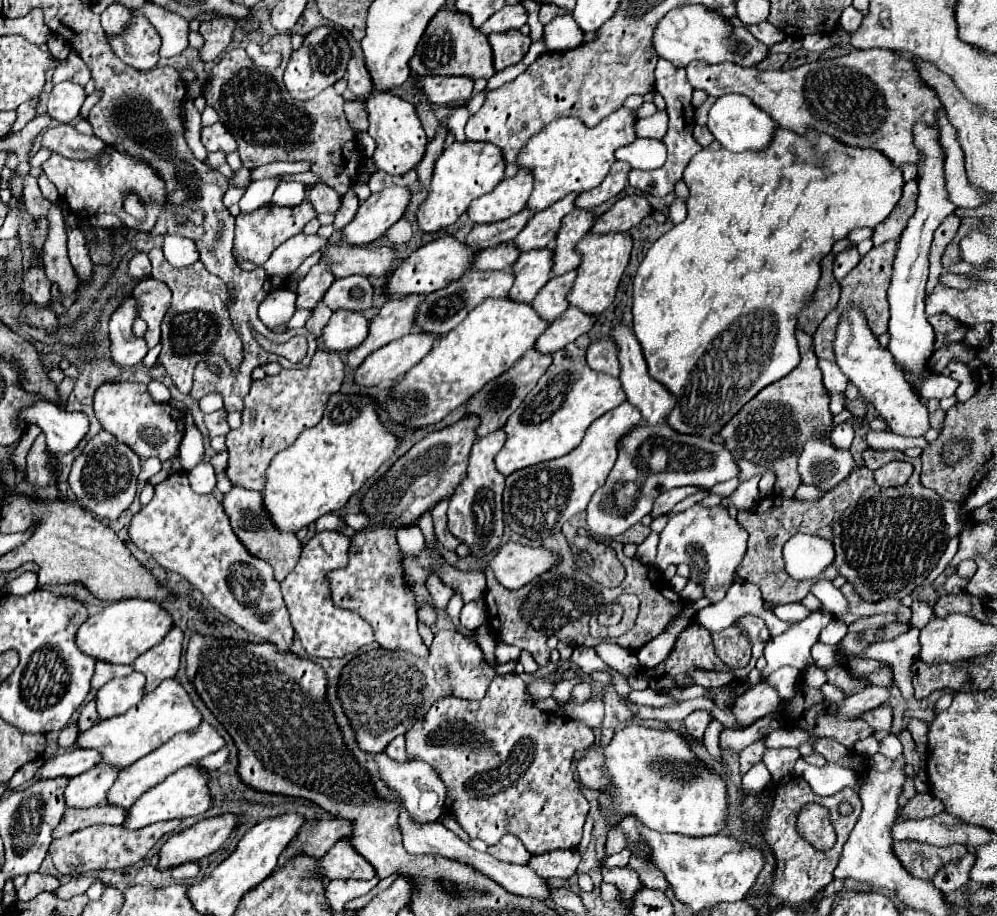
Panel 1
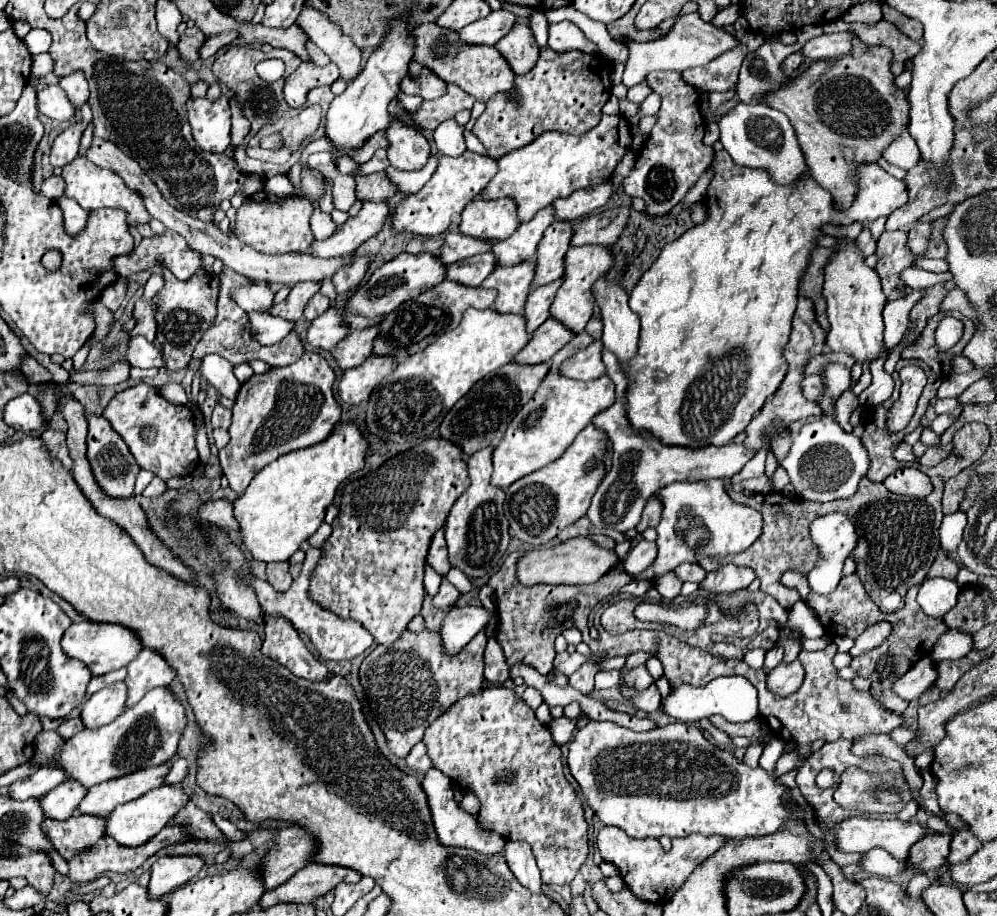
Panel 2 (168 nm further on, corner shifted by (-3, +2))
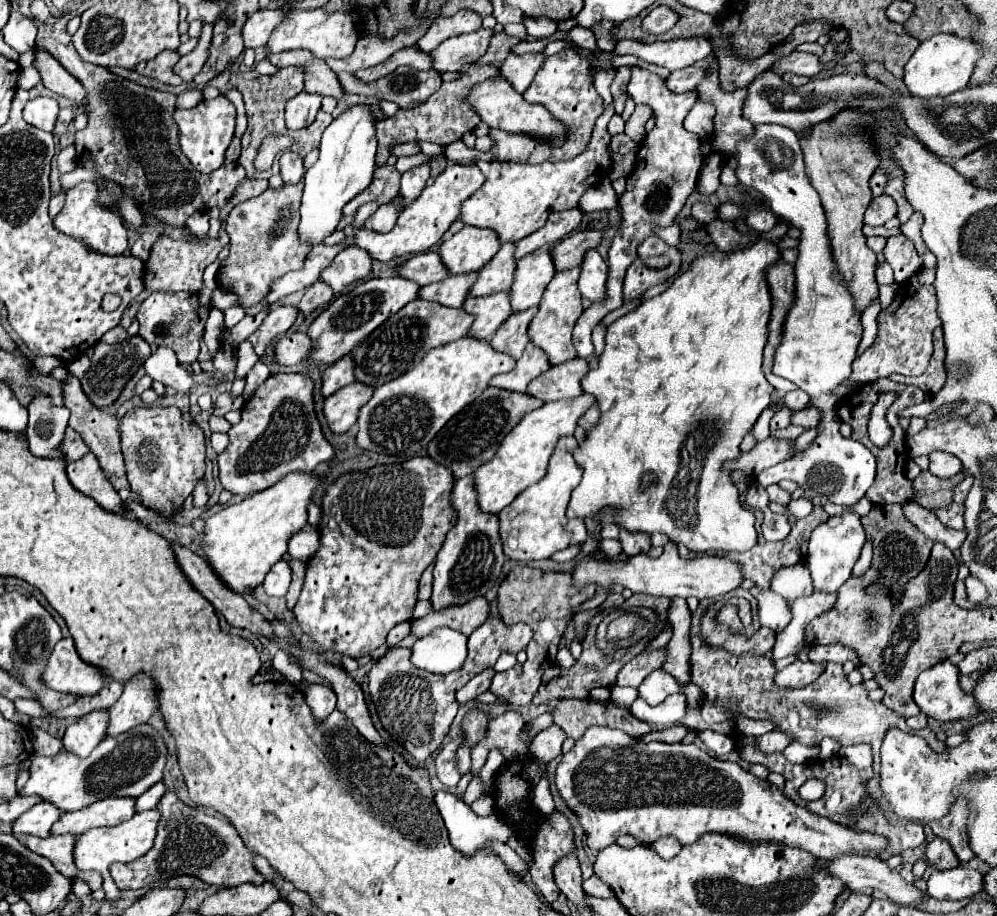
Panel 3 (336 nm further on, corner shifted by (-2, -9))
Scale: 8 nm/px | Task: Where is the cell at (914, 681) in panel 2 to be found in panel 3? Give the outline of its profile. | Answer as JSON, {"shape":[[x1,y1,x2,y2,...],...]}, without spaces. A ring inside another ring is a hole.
{"shape":[[947,659,943,663,937,663,933,667,929,667,927,671,923,671,917,677,915,683,915,703,919,705,919,709,923,713,927,713,931,719,937,721,957,721,957,719,971,719,975,715,981,713,981,709,977,707,977,701,973,699,973,695,967,695,961,687,959,687,959,669]]}

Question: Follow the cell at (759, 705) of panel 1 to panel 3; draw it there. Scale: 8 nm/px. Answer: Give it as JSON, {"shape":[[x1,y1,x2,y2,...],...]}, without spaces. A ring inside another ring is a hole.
{"shape":[[795,661,789,667,785,667,783,671,779,671,775,675,775,683,779,687,805,687,809,683,813,683,821,673,825,671,823,663,811,663,811,661]]}

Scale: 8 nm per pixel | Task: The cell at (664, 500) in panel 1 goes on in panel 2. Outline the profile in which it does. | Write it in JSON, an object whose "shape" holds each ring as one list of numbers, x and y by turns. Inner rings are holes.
{"shape":[[652,496,644,508,644,514,642,514,642,520,640,524,636,526,638,532,644,532,646,528,656,528,662,520,662,502,658,496]]}

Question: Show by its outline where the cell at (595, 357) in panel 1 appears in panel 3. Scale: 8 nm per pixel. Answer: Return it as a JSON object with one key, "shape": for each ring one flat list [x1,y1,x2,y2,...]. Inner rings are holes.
{"shape":[[577,357,567,363,555,365,549,371,541,373,537,379,533,379,527,387,527,395,537,397,541,401,557,401,557,399,569,399,579,397,583,393,581,379,585,377,585,371,589,371,589,365,585,359]]}

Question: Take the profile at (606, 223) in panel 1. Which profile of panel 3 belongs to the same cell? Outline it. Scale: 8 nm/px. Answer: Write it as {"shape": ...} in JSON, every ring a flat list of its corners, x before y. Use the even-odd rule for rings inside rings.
{"shape":[[579,231,571,237,565,237,549,251,549,255,553,255,555,271,579,267,585,251,595,249,599,241,601,241,601,231]]}

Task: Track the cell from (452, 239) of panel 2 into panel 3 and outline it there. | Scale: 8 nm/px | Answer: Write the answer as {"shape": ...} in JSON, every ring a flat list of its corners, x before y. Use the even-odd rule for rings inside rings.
{"shape":[[435,251,413,255,407,261,399,263,397,265,397,275,417,283,419,287,429,285,429,283,437,283,439,279,447,277,445,267,439,259,439,253,435,253]]}

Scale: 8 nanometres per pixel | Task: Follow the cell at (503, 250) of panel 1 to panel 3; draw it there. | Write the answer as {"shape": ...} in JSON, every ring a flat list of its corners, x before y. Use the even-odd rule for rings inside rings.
{"shape":[[469,273,469,275,453,275,447,277,439,283,431,283,427,287,419,289,419,297,425,301,435,301,441,303,445,307,461,307,461,303,465,301,469,287,475,283,477,273]]}

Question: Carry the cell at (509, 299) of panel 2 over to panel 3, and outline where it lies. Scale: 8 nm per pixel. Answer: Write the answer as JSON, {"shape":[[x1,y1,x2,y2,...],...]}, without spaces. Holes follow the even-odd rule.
{"shape":[[493,293,489,297,469,297,463,303,465,313,473,315,473,327,469,327,469,337,491,339,497,327,511,315,509,293]]}

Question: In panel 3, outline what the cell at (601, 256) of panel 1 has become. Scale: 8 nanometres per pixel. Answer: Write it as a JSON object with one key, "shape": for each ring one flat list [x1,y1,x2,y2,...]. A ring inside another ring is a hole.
{"shape":[[577,267,555,273,555,277,545,287,545,293,541,297,537,315,529,323,529,331,527,331,529,339,545,351,551,365,559,365,559,363,565,363,565,361,577,357,577,351,575,351,573,341,571,341,571,331,573,331,577,319,583,313,581,295,577,291,577,279,579,279,579,269]]}

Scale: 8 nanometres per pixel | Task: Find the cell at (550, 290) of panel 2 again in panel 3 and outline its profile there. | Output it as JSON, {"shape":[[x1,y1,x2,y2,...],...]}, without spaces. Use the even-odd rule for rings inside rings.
{"shape":[[537,307,509,315,509,319,489,339,489,345,495,347,495,351,507,353,513,359,519,359,525,351,525,345,529,343,527,327,529,327,529,321,533,319,535,313,537,313]]}

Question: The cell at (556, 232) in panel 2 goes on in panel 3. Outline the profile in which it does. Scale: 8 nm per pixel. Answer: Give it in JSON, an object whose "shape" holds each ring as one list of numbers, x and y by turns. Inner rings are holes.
{"shape":[[537,249,517,261,517,273,513,275,513,285,509,287,511,307,515,311,525,311,537,307,547,283,553,279,555,267,545,249]]}

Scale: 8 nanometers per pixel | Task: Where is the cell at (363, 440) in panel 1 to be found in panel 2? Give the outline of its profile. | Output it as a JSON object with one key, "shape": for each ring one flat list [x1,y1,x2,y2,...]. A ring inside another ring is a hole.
{"shape":[[354,420,340,422,334,432,310,448,294,450,262,468,246,492,234,500,234,514,242,526,242,544,254,560,288,560,304,540,324,522,326,508,338,488,366,464,370,442]]}

